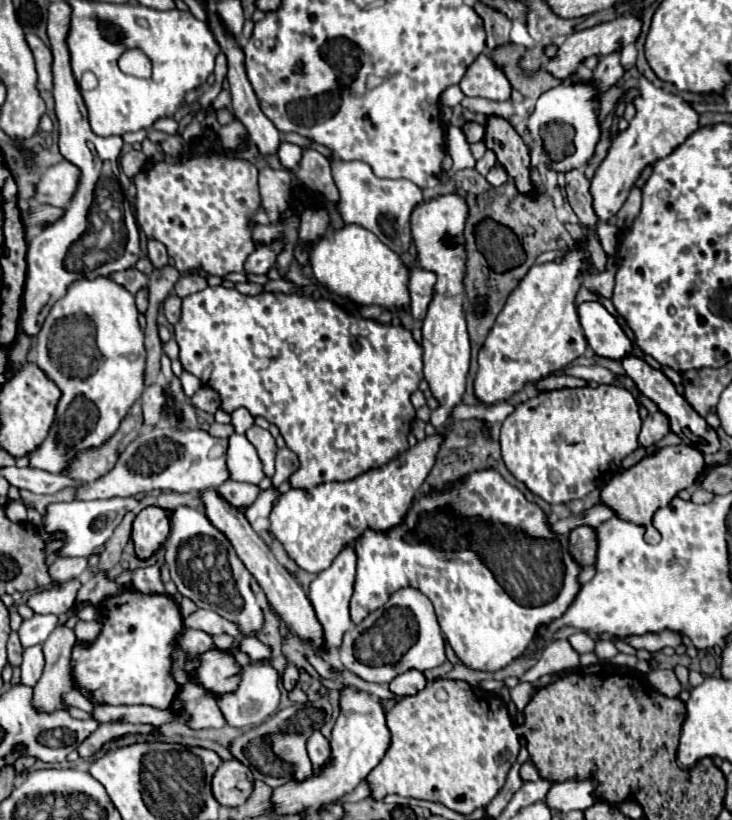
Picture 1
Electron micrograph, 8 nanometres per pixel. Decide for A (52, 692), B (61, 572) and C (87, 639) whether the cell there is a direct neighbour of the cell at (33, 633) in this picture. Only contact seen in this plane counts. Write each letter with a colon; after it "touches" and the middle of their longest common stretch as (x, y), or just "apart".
A: touches (52, 630)
B: apart
C: apart

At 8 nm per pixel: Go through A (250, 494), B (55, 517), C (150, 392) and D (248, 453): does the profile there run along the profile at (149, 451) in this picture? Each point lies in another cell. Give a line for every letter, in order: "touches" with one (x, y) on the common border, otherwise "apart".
A: touches (222, 483)
B: touches (104, 498)
C: touches (152, 427)
D: touches (226, 458)

